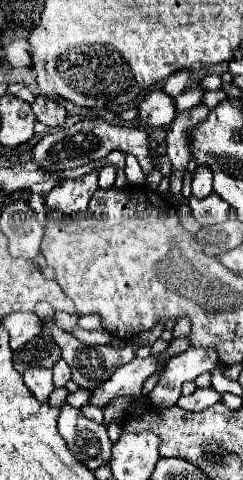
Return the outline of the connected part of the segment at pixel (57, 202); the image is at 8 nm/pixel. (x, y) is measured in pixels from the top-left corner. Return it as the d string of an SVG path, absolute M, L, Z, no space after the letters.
M98 170L86 174L78 180L62 180L46 196L46 206L60 210L66 218L70 218L70 214L86 210L92 192L98 188L96 180L98 180Z

